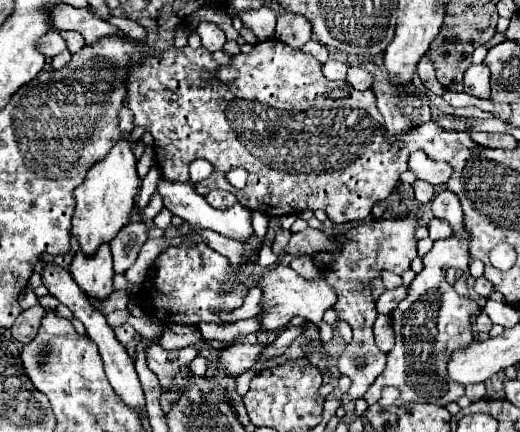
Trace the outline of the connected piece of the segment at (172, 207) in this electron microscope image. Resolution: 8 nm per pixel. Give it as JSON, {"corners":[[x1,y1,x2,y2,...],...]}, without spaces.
{"corners":[[166,179,158,181,158,193,164,199,164,207,168,211,172,211,172,215,178,215,180,219,188,221,194,227,204,227,210,231,216,231,228,239,236,239,236,241,248,241,252,237,252,223,250,223,250,211,246,207,242,207,240,203,236,203,234,207,228,209,214,209,212,205,206,203,206,199,202,195,198,195,194,191,192,183,172,183]]}

